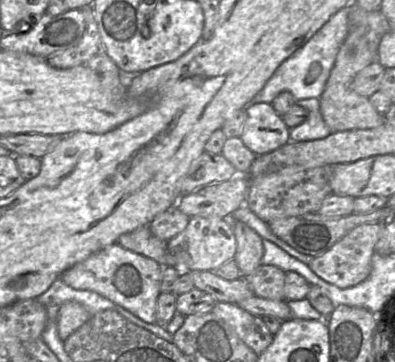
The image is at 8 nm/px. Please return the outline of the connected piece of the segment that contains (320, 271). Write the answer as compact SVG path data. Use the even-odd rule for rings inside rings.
M362 224L352 229L327 252L314 257L309 267L324 281L339 288L349 288L363 282L371 273L371 261L379 238L379 224Z

